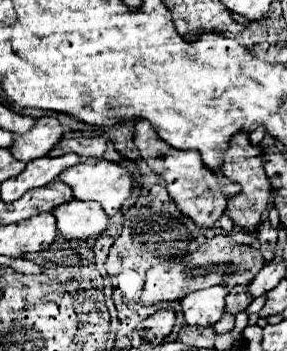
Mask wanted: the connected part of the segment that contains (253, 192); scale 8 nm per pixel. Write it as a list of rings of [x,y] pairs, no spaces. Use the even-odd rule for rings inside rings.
[[[235,133],[227,151],[225,151],[225,159],[223,159],[223,175],[227,175],[229,179],[237,181],[241,185],[241,193],[237,195],[231,195],[229,201],[227,201],[227,215],[233,219],[235,225],[243,227],[245,231],[255,231],[257,223],[261,223],[261,215],[269,203],[269,197],[271,197],[271,189],[269,189],[269,181],[265,177],[265,171],[263,171],[263,161],[261,161],[261,155],[263,151],[259,147],[251,147],[249,143],[249,137],[247,133]]]

